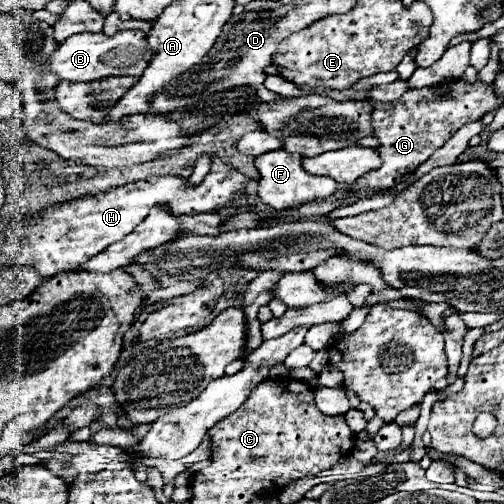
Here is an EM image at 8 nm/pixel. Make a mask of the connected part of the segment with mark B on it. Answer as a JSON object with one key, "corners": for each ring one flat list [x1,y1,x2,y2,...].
{"corners":[[124,30,116,32,114,36,104,34,74,34,60,42,56,50,50,54,46,66,50,72,60,76,62,80,70,82,90,82,100,80,106,76,142,76,142,70,146,68,150,60,150,50,146,44,146,34,138,30]]}

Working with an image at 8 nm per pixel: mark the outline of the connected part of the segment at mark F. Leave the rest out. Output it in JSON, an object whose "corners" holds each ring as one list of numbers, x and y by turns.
{"corners":[[272,150,272,152,266,152,256,158,256,168,260,172,258,196,264,204,268,204,276,210,298,210,304,204,328,200,328,196,332,196,336,192,338,184,334,180,304,172,300,160,302,160,300,154,288,154,286,150]]}

